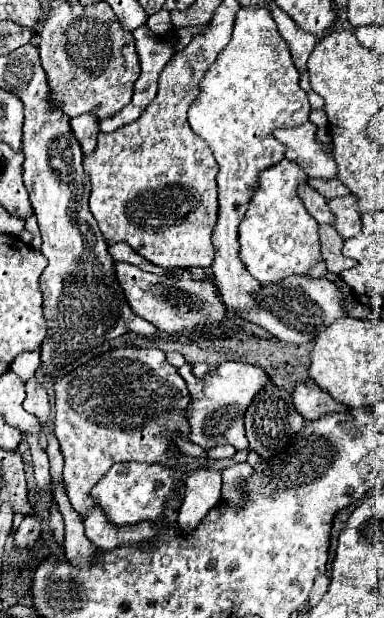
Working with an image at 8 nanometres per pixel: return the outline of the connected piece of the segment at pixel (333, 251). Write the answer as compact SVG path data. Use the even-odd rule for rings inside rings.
M319 225L319 243L321 243L321 255L323 261L327 263L327 271L329 273L341 273L349 267L355 265L353 259L343 257L341 249L343 249L343 239L339 237L339 233L335 231L333 225Z

